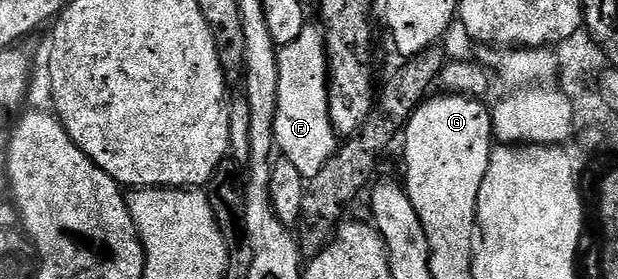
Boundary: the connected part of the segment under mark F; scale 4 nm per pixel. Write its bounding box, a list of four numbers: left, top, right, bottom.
[274,22,338,180]

